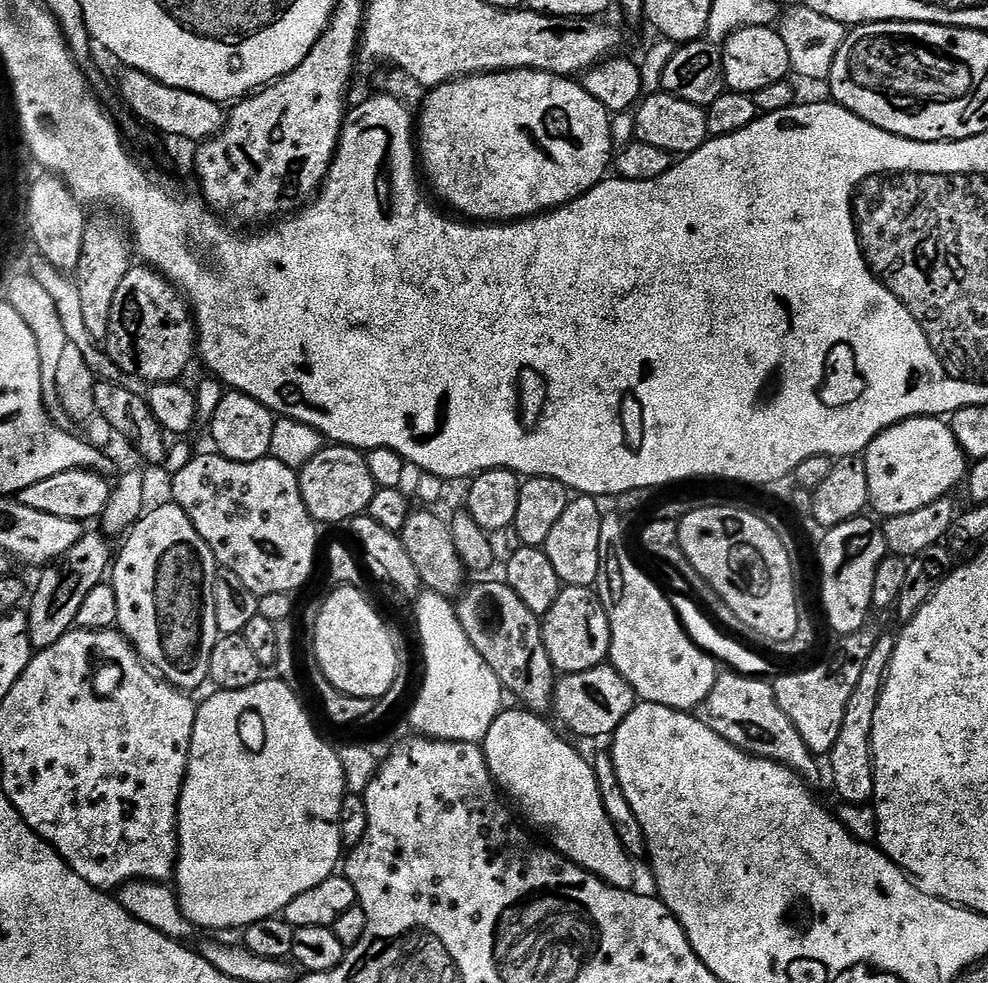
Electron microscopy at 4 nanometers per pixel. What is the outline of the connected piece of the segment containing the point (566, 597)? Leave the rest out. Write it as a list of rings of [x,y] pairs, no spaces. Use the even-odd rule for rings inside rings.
[[[561,587],[558,602],[554,602],[554,606],[550,606],[550,610],[542,617],[542,627],[546,642],[546,654],[550,654],[550,662],[557,673],[567,674],[590,670],[597,668],[599,664],[605,663],[609,659],[608,651],[612,635],[610,634],[608,612],[604,609],[604,603],[600,601],[599,595],[592,588]]]

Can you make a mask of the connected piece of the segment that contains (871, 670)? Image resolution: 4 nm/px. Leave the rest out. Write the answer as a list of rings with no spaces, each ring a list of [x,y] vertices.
[[[877,635],[874,650],[870,650],[870,658],[866,658],[866,667],[858,677],[858,686],[854,686],[854,694],[850,694],[850,702],[846,702],[842,731],[838,733],[838,739],[826,757],[826,763],[832,767],[832,788],[841,796],[839,799],[846,804],[868,806],[873,803],[876,794],[876,778],[872,767],[874,710],[878,710],[878,698],[884,689],[890,658],[894,658],[895,645],[895,635]]]

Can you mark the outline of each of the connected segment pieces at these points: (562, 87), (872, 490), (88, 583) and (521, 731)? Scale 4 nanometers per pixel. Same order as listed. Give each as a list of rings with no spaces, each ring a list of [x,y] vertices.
[[[519,68],[513,72],[479,72],[476,76],[461,76],[459,80],[447,80],[445,84],[439,84],[437,88],[431,89],[427,93],[428,96],[424,100],[424,109],[418,112],[418,164],[426,173],[427,183],[432,183],[431,191],[436,191],[435,199],[441,205],[447,206],[457,217],[463,218],[468,222],[511,222],[514,220],[527,220],[529,216],[539,216],[541,212],[550,212],[553,208],[560,208],[563,204],[568,204],[572,200],[577,200],[579,196],[585,196],[587,192],[600,183],[609,175],[610,165],[614,160],[614,145],[612,142],[612,116],[607,108],[602,106],[602,102],[598,102],[594,97],[585,90],[583,83],[577,82],[575,79],[566,76],[555,76],[549,72],[536,72],[533,68]]]
[[[914,416],[911,420],[890,426],[885,432],[879,432],[870,446],[864,449],[862,459],[868,479],[868,503],[871,511],[876,511],[875,515],[880,518],[922,510],[930,502],[949,495],[953,491],[951,488],[959,484],[961,487],[970,467],[970,461],[964,455],[962,446],[958,446],[951,427],[943,419],[934,416]]]
[[[85,531],[81,535],[80,540],[74,542],[74,546],[70,546],[70,550],[66,550],[64,556],[41,571],[44,573],[41,574],[40,581],[36,584],[36,589],[33,592],[31,589],[30,599],[26,604],[26,611],[28,614],[28,638],[32,643],[33,649],[39,650],[54,646],[54,642],[58,642],[58,638],[62,638],[67,632],[73,631],[78,616],[78,609],[82,606],[82,601],[85,600],[86,594],[90,594],[90,590],[94,590],[94,586],[98,586],[105,579],[106,573],[114,560],[114,548],[108,545],[111,543],[99,531],[96,532]]]
[[[516,708],[510,709],[509,712],[508,709],[501,711],[500,715],[494,718],[490,730],[482,741],[484,757],[499,791],[513,805],[516,803],[538,827],[552,828],[548,832],[549,838],[552,839],[549,841],[551,847],[561,856],[594,874],[599,880],[614,885],[615,888],[631,889],[635,885],[632,883],[636,880],[636,872],[632,869],[634,860],[624,849],[622,842],[618,842],[618,834],[614,834],[614,822],[610,822],[606,814],[606,806],[598,790],[598,778],[592,769],[592,760],[584,757],[574,745],[567,744],[544,721],[543,715]]]

